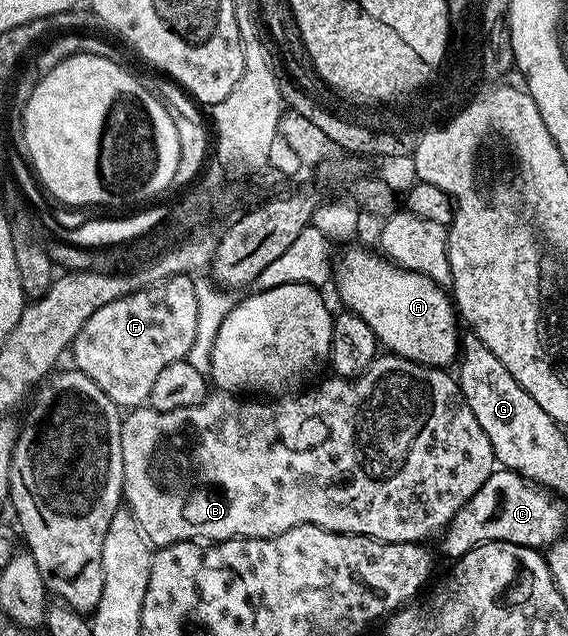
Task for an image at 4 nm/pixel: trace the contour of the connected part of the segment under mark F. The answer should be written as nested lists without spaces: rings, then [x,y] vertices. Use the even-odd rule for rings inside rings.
[[[188,275],[164,279],[154,287],[145,287],[141,291],[131,293],[127,297],[119,297],[119,301],[111,301],[111,305],[103,305],[103,309],[95,309],[91,317],[87,317],[87,325],[77,334],[71,344],[71,356],[76,370],[81,371],[119,409],[132,409],[148,404],[149,394],[159,373],[167,369],[175,361],[188,356],[191,345],[195,341],[195,327],[198,320],[198,302],[195,297],[195,283]]]

